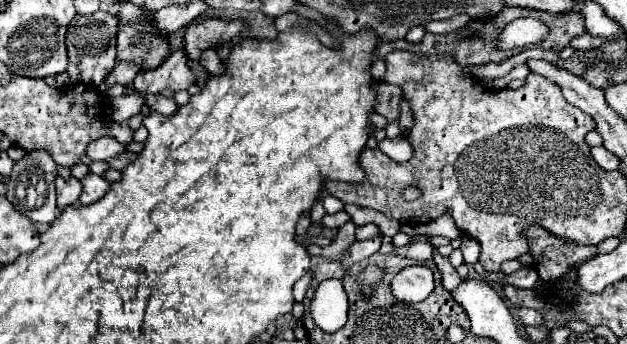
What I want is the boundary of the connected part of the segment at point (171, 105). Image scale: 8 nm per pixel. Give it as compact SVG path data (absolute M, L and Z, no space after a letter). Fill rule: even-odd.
M153 94L153 96L145 96L145 102L151 106L153 112L159 112L159 114L165 114L165 116L171 116L177 112L177 104L175 100L163 96L163 94Z

